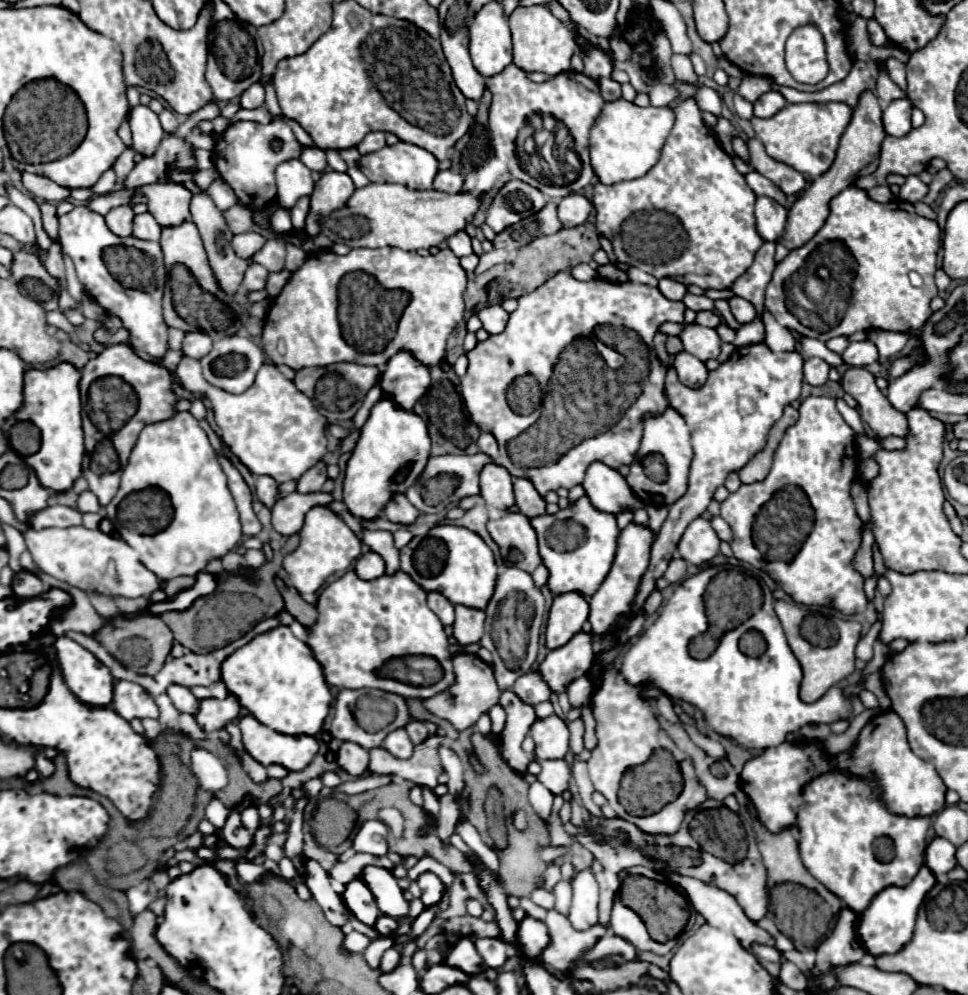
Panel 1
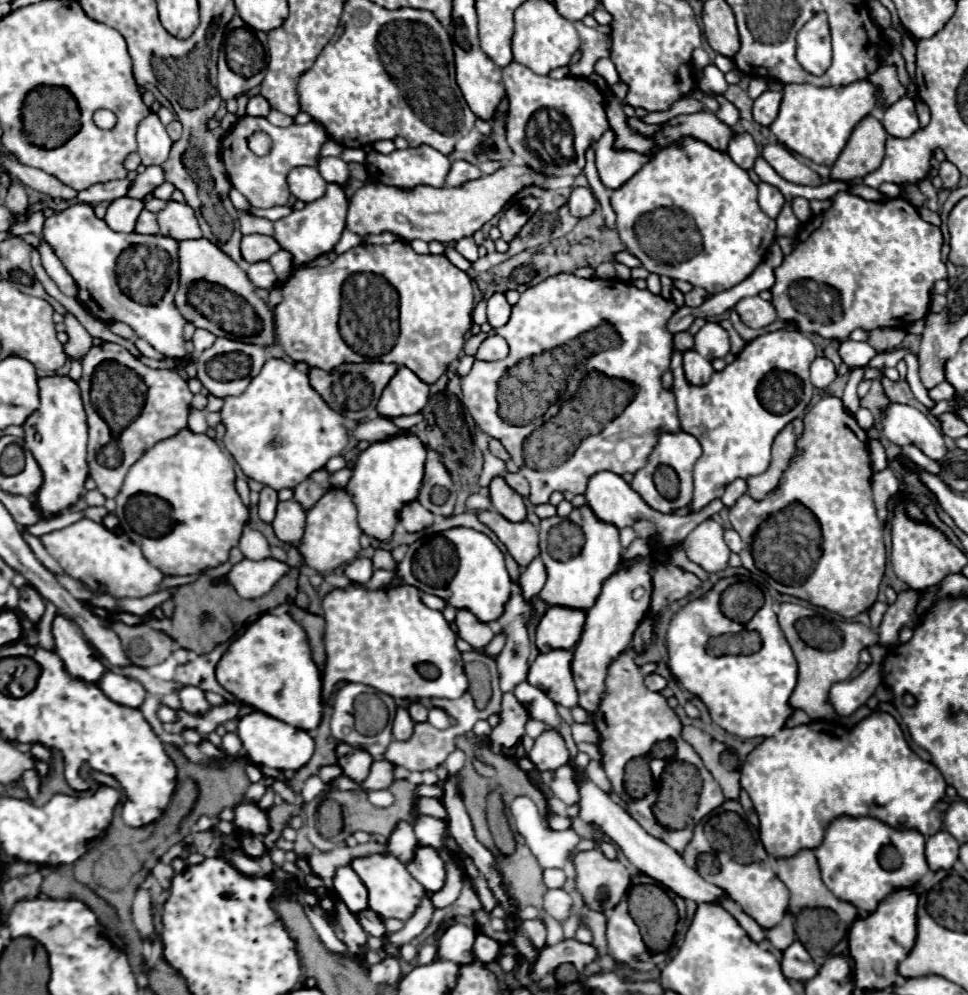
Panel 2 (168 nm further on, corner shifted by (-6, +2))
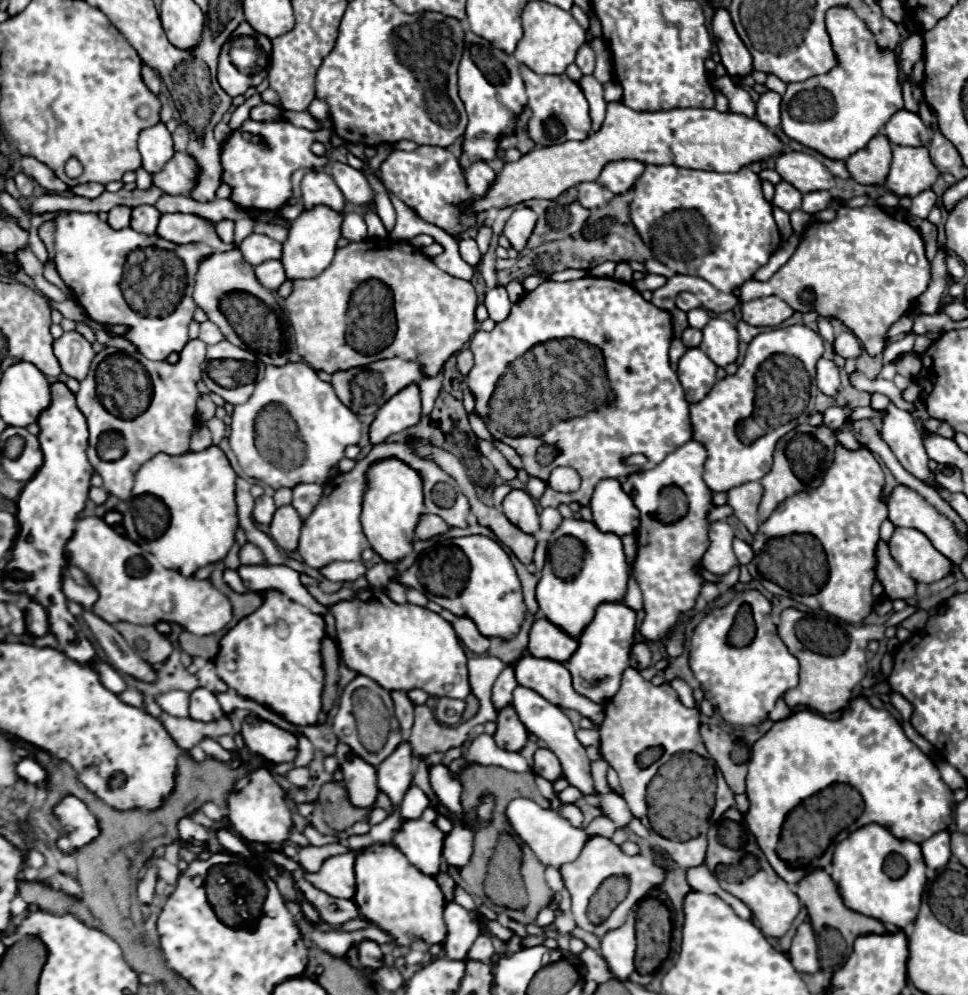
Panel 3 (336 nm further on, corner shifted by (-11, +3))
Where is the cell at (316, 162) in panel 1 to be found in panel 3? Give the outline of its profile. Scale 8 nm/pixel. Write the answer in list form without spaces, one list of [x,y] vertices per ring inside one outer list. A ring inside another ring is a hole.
[[[334,162],[332,164],[332,178],[336,180],[338,188],[342,190],[342,194],[346,196],[348,202],[358,204],[358,206],[372,206],[374,204],[374,190],[360,170],[350,168],[348,164]]]

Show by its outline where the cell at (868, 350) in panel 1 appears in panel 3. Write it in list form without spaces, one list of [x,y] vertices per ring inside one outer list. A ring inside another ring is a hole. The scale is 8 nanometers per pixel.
[[[842,332],[840,336],[836,336],[834,340],[834,350],[838,356],[842,358],[856,358],[860,356],[862,348],[860,348],[860,342],[856,340],[856,336],[852,332]]]

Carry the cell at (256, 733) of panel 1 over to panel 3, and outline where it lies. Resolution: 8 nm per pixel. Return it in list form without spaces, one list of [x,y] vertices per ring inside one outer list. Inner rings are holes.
[[[250,714],[242,722],[242,736],[248,750],[272,764],[290,762],[296,758],[298,738],[258,716]]]

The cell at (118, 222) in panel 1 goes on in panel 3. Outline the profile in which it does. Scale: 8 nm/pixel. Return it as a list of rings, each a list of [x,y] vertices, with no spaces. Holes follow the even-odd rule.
[[[116,206],[108,212],[108,224],[114,230],[122,230],[126,226],[130,226],[130,208],[128,206]]]

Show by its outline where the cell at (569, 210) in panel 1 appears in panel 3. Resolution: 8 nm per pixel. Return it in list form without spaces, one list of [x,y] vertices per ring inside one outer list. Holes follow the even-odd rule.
[[[584,182],[578,186],[578,200],[584,208],[600,208],[604,204],[604,188],[598,182]]]

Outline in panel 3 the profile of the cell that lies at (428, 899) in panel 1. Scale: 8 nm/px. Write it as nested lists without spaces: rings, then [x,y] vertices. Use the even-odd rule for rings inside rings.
[[[422,818],[404,820],[394,836],[394,846],[402,850],[412,866],[428,876],[434,876],[440,870],[442,842],[444,832]]]

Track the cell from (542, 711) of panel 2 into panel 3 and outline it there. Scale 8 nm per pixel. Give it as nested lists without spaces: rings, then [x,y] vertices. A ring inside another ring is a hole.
[[[518,686],[514,690],[512,706],[514,706],[520,722],[528,728],[528,732],[538,736],[540,740],[544,740],[548,744],[548,748],[558,756],[558,760],[562,764],[562,774],[568,778],[568,782],[572,786],[576,786],[580,792],[584,792],[584,794],[596,794],[594,784],[592,784],[592,776],[590,776],[590,760],[586,758],[584,746],[576,740],[574,726],[570,722],[570,718],[562,712],[562,708],[550,704],[538,692],[534,692],[530,688],[524,688],[524,686]]]

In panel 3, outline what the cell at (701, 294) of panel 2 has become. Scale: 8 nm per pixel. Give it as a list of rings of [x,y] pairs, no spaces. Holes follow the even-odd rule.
[[[680,292],[680,296],[676,298],[676,306],[678,306],[680,310],[688,312],[688,310],[692,310],[692,308],[700,308],[700,300],[696,300],[696,296],[690,294],[690,292]]]

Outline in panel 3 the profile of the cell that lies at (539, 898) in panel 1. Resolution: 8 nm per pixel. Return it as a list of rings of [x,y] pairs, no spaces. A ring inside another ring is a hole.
[[[560,910],[556,912],[556,920],[554,920],[554,924],[556,924],[556,928],[558,928],[560,934],[570,934],[570,932],[576,928],[572,914],[562,914]]]

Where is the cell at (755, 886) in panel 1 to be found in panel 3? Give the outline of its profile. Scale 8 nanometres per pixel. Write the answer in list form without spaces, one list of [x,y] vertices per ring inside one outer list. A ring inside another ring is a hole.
[[[760,868],[754,876],[742,880],[742,882],[726,882],[726,880],[720,880],[720,886],[724,890],[728,890],[730,894],[734,894],[736,898],[740,898],[752,910],[752,918],[754,918],[756,926],[766,936],[772,936],[772,938],[784,936],[790,930],[794,918],[798,916],[798,912],[802,908],[796,892],[794,892],[794,888],[790,884],[786,884],[784,880],[780,880],[780,876],[776,876],[776,872],[772,872],[772,870],[768,872],[768,870]]]

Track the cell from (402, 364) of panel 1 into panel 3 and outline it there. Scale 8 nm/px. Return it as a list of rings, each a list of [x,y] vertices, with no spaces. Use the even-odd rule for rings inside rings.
[[[412,384],[412,388],[404,388],[404,392],[398,392],[396,396],[392,396],[392,400],[388,400],[376,412],[376,418],[370,424],[370,442],[380,444],[390,434],[396,434],[414,426],[420,418],[422,418],[420,390],[416,384]]]

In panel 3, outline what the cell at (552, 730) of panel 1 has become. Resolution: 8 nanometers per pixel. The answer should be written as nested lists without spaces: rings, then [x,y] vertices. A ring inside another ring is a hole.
[[[538,748],[534,754],[534,774],[546,778],[548,782],[556,782],[562,776],[560,760],[550,750]]]

